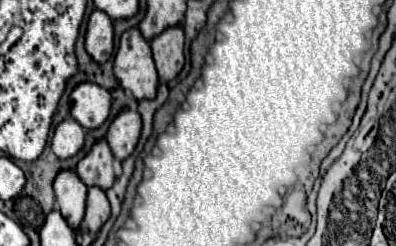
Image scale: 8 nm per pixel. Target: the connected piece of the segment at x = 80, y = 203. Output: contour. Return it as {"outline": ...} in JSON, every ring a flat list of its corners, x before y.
{"outline":[[60,172,54,180,54,192,60,214,66,218,70,228,80,228,86,210,86,192,88,188,76,178,74,172]]}

